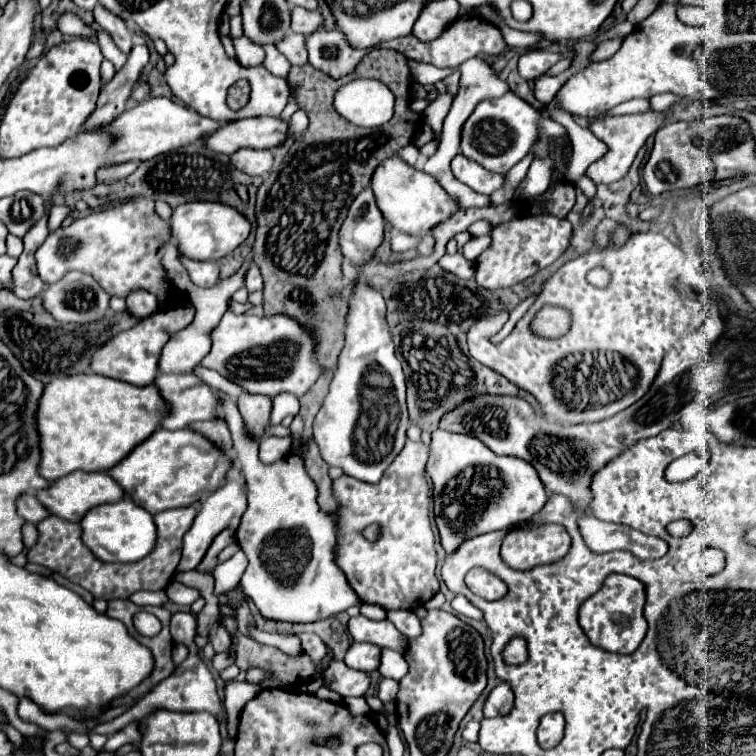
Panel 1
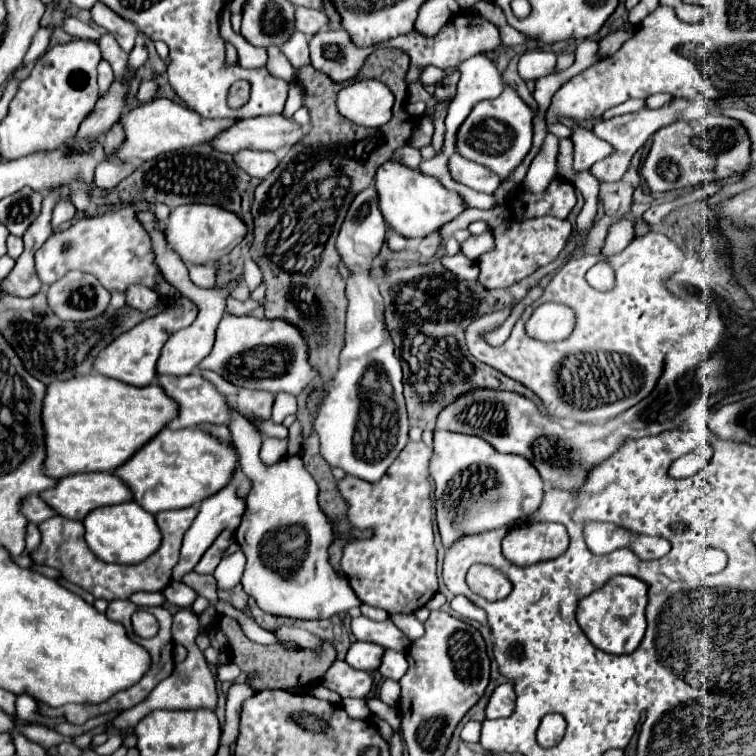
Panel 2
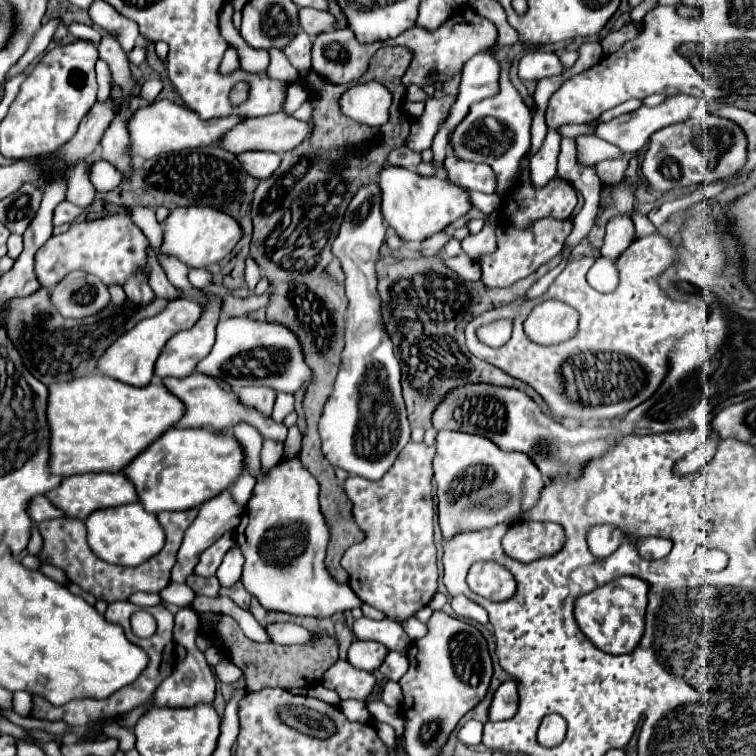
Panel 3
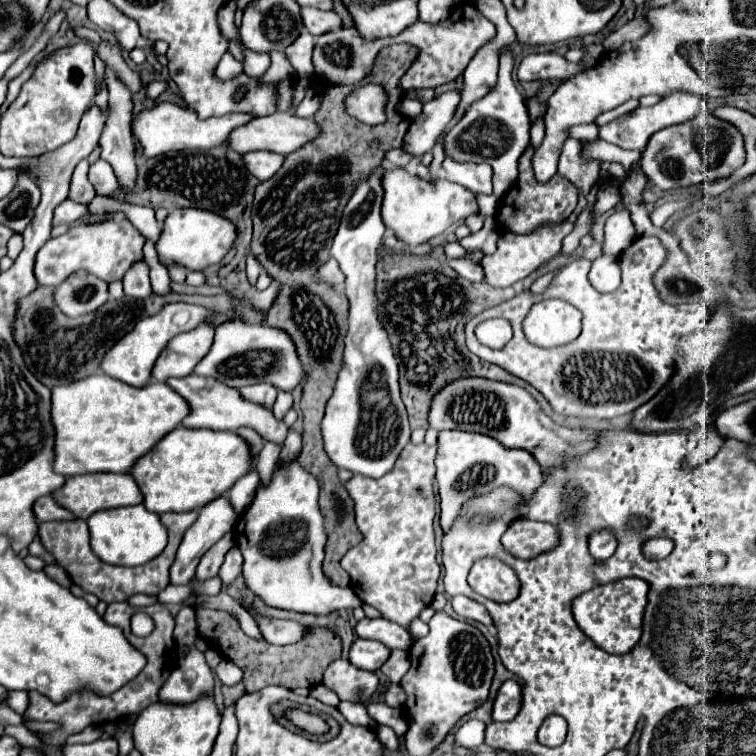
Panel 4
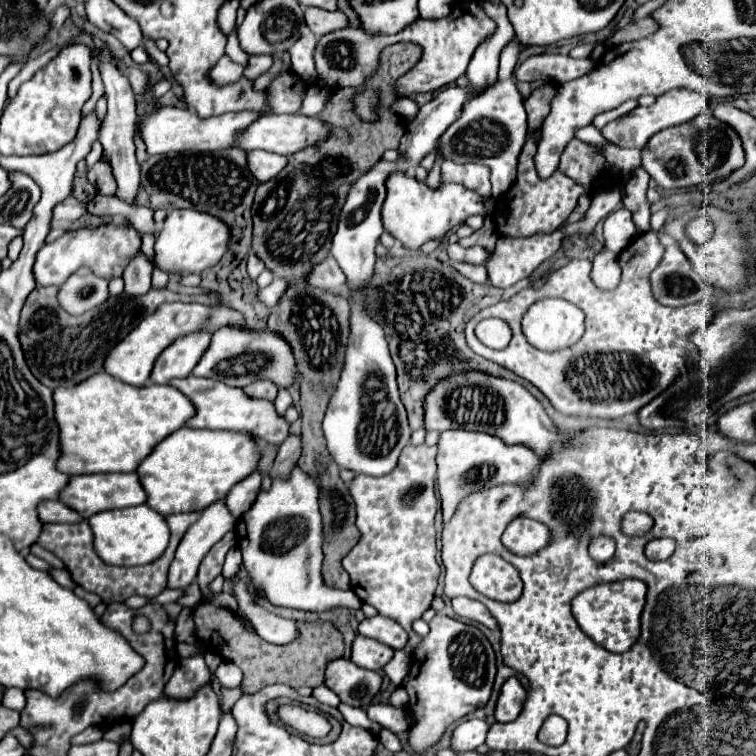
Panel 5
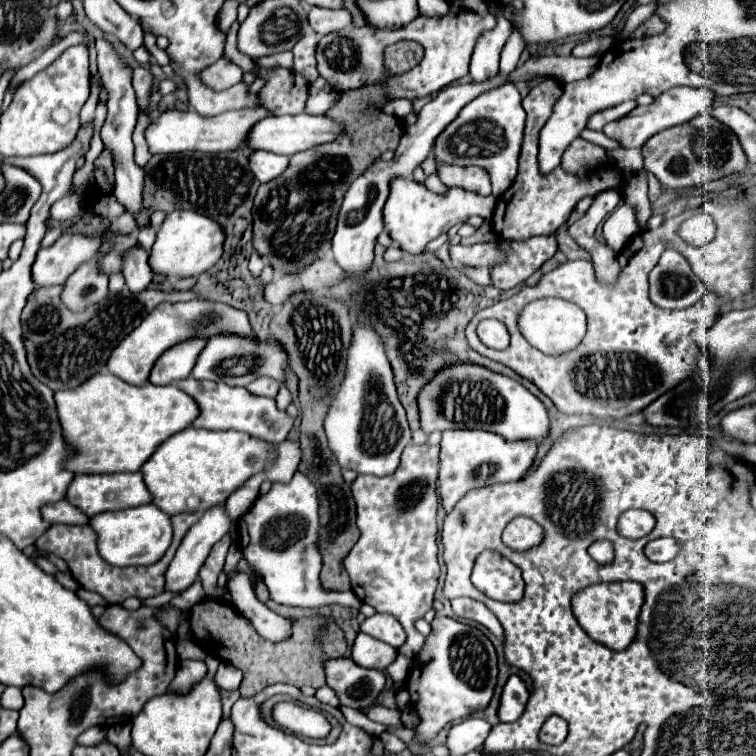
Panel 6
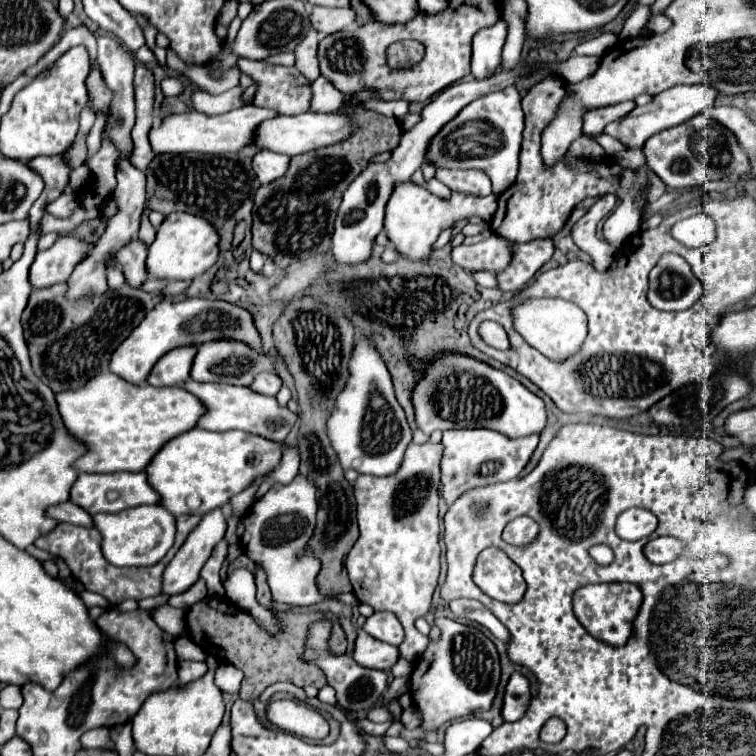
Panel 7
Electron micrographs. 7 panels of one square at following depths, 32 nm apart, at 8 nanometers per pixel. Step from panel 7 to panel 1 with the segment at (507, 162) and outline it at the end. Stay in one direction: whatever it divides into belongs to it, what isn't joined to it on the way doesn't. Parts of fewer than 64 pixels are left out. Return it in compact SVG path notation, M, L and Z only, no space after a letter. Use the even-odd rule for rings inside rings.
M508 92L502 98L484 100L476 106L476 110L472 112L472 116L466 120L462 128L460 152L492 172L506 174L516 162L520 162L530 152L538 136L556 138L562 134L566 134L566 130L558 122L550 120L540 110L534 110L528 102L518 98L514 92Z

